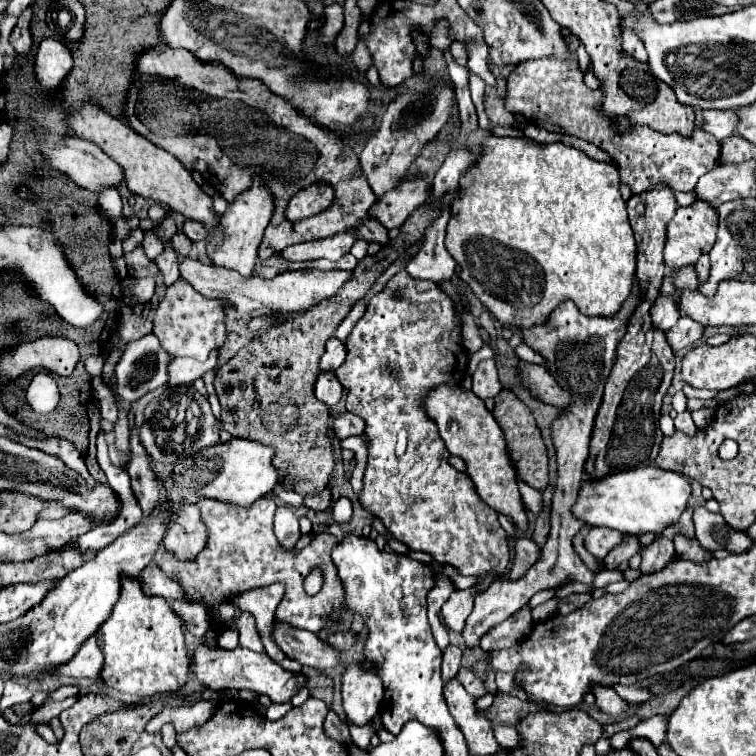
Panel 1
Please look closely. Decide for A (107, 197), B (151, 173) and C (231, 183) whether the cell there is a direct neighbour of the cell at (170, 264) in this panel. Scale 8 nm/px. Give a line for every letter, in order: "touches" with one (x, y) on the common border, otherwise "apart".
A: apart
B: apart
C: apart

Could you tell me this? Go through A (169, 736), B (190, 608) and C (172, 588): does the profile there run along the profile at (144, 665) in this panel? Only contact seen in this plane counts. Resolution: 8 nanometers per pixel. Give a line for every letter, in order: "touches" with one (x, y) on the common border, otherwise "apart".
A: apart
B: touches (177, 614)
C: touches (151, 594)

